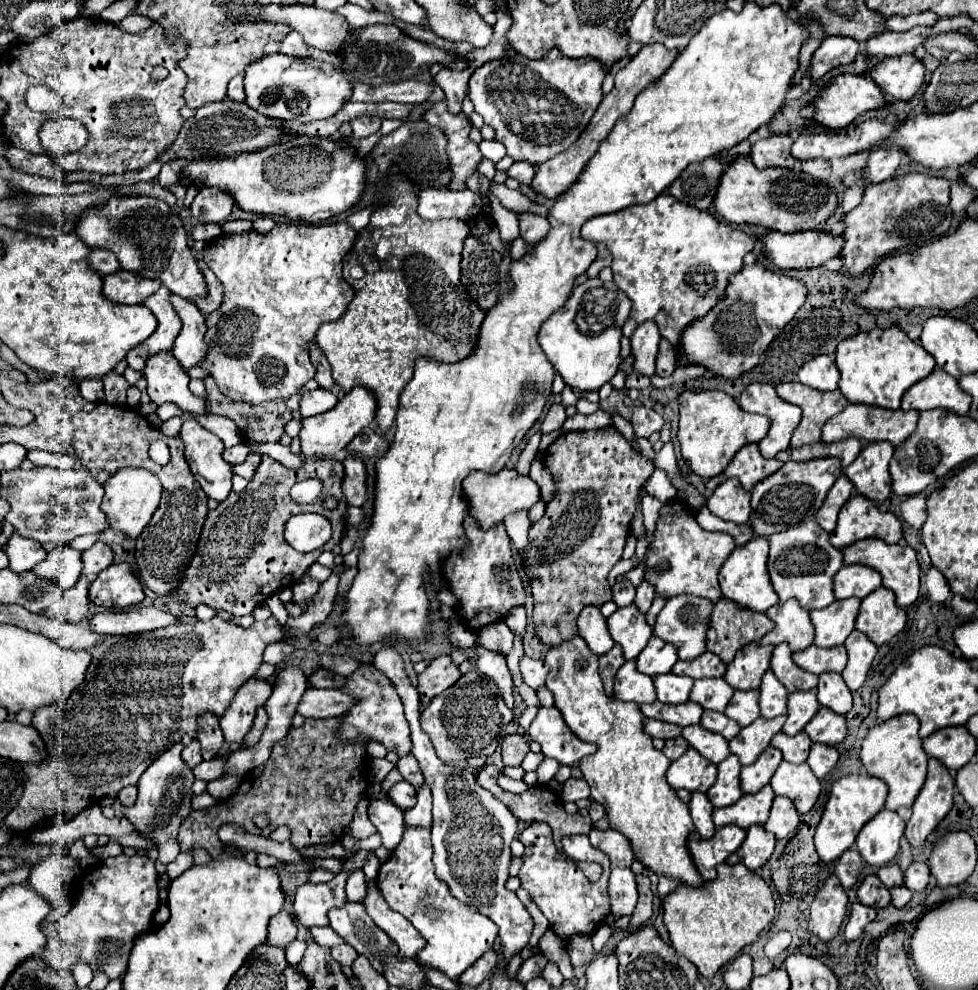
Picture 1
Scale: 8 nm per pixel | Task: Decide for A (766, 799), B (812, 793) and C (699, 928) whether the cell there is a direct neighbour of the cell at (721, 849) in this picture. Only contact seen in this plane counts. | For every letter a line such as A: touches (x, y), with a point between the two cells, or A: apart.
A: touches (732, 824)
B: apart
C: touches (715, 871)

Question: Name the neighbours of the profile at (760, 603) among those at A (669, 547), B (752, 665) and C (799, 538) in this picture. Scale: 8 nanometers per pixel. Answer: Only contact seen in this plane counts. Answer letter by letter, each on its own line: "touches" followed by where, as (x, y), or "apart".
A: touches (719, 572)
B: apart
C: touches (768, 571)

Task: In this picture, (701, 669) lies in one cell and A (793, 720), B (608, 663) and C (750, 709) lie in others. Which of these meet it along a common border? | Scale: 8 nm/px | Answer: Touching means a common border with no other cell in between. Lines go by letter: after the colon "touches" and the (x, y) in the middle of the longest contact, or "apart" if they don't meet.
A: apart
B: apart
C: apart

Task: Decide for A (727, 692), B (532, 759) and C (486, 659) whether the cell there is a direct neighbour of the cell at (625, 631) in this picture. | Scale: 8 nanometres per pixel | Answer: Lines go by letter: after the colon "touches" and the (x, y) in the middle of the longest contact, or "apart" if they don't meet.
A: apart
B: apart
C: apart

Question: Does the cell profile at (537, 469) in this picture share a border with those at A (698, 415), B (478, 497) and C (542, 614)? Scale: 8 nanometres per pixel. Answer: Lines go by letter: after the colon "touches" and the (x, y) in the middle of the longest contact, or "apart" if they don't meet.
A: apart
B: touches (536, 484)
C: touches (552, 477)

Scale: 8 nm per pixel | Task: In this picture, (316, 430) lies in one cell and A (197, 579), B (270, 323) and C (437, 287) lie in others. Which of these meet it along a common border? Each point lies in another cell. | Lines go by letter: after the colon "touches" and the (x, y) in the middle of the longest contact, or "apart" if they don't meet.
A: touches (316, 456)
B: apart
C: touches (371, 393)

